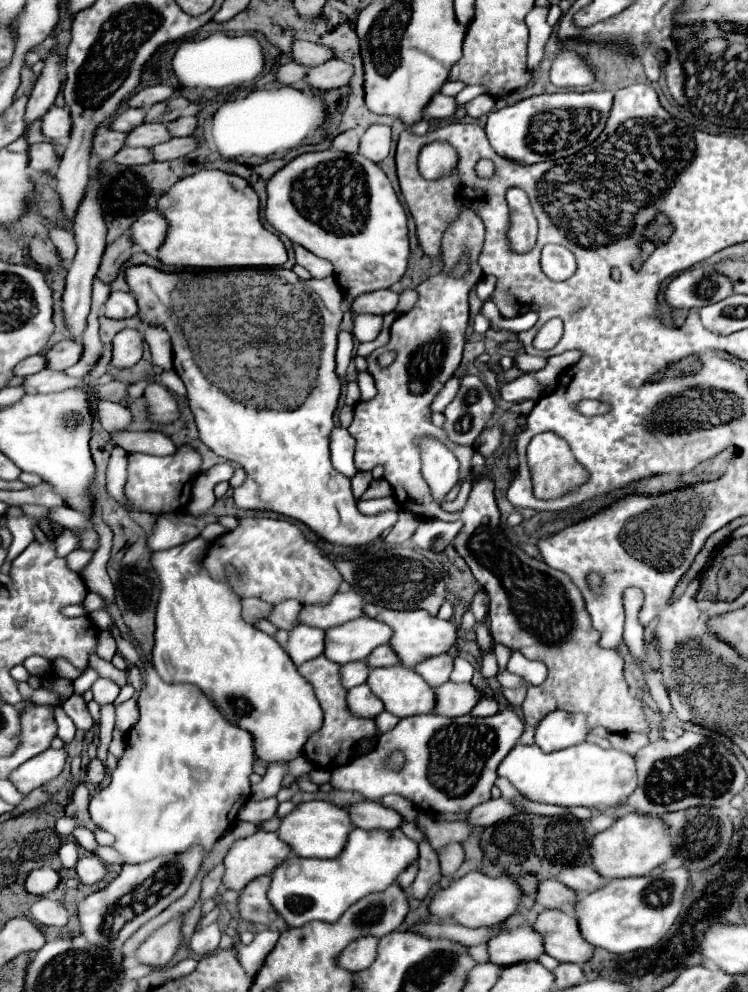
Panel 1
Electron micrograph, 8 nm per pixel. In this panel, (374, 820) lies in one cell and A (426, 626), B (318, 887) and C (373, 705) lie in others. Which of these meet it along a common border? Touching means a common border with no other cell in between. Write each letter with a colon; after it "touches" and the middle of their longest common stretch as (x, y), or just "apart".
A: apart
B: touches (376, 828)
C: apart

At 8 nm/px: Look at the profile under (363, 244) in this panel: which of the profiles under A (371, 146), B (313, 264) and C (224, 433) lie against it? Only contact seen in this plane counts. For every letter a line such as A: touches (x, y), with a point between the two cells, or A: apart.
A: touches (368, 158)
B: touches (317, 255)
C: touches (340, 286)

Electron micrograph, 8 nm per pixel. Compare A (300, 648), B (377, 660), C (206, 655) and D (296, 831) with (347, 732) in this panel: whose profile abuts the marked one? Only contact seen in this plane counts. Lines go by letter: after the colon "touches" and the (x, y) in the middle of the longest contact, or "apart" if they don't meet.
A: touches (310, 659)
B: apart
C: touches (317, 701)
D: apart

